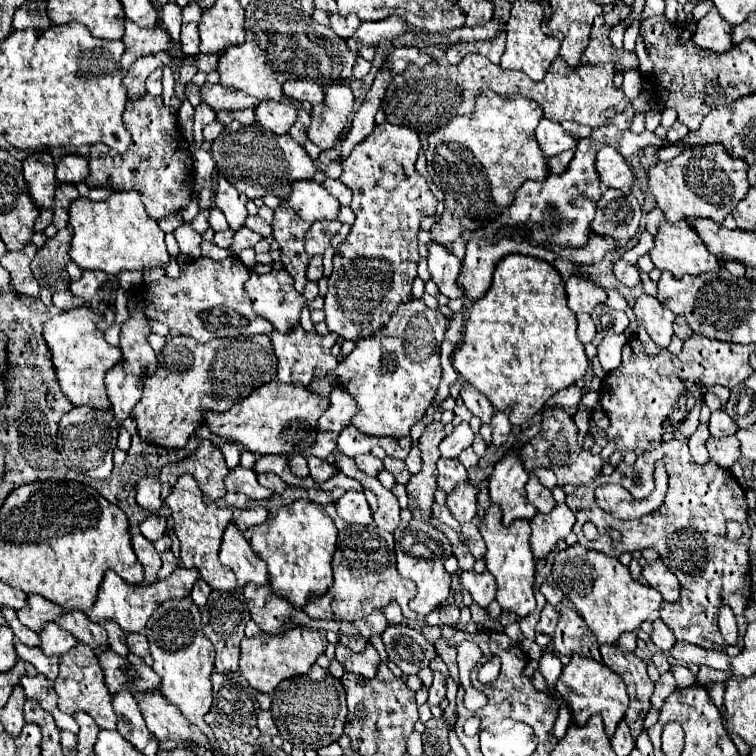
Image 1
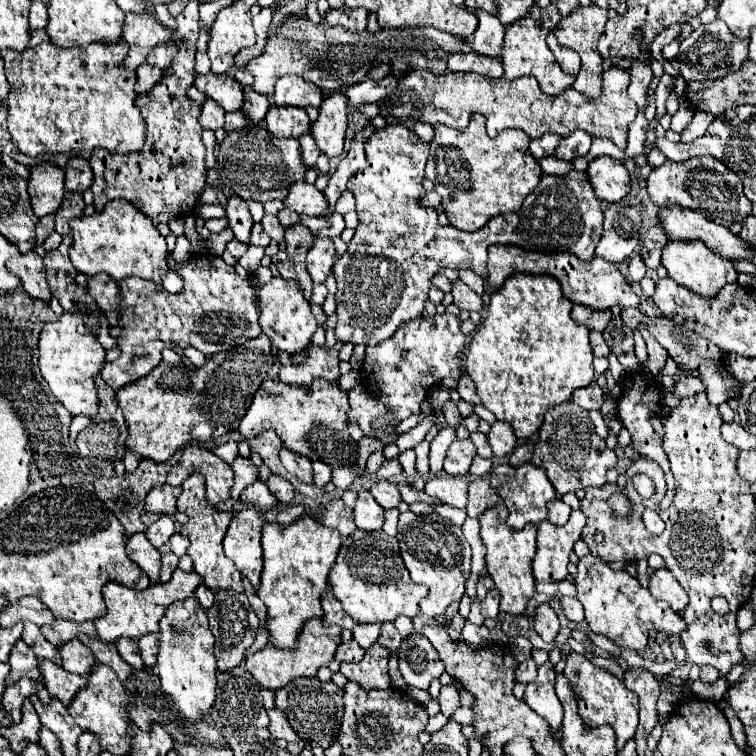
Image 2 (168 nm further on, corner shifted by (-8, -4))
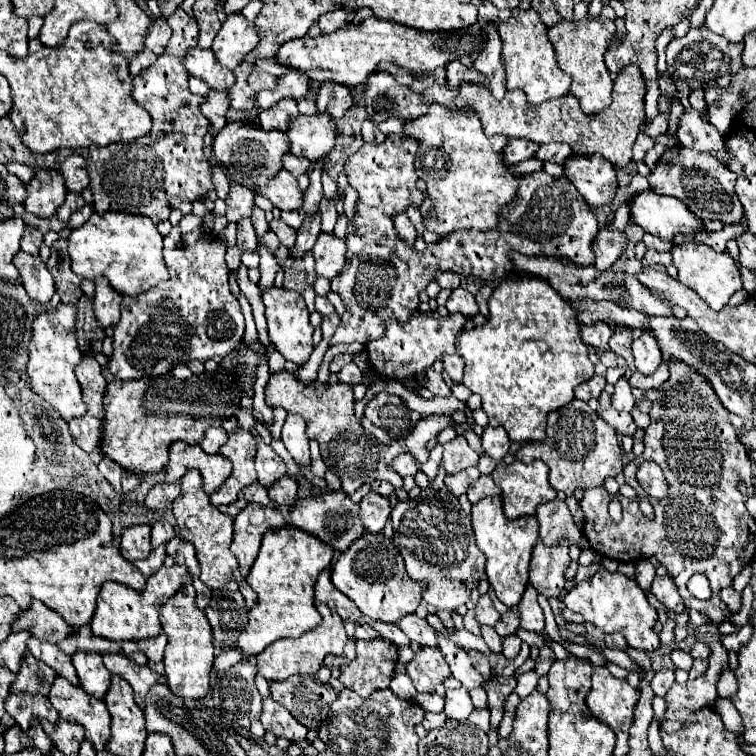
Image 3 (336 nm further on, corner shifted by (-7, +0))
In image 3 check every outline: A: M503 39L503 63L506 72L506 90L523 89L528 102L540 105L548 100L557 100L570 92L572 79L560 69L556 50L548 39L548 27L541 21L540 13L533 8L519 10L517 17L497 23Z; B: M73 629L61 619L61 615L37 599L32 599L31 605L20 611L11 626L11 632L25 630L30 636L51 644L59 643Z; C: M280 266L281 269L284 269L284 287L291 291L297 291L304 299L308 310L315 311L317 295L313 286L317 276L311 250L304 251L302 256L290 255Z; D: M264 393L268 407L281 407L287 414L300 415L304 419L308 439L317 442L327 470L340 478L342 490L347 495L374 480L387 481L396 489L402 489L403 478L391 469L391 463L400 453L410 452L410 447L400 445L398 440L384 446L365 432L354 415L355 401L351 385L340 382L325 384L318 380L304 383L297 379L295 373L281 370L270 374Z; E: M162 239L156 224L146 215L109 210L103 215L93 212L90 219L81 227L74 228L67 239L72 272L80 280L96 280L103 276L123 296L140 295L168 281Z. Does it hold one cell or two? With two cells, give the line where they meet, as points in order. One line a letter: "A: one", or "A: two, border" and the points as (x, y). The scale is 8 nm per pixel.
A: one
B: one
C: one
D: one
E: one

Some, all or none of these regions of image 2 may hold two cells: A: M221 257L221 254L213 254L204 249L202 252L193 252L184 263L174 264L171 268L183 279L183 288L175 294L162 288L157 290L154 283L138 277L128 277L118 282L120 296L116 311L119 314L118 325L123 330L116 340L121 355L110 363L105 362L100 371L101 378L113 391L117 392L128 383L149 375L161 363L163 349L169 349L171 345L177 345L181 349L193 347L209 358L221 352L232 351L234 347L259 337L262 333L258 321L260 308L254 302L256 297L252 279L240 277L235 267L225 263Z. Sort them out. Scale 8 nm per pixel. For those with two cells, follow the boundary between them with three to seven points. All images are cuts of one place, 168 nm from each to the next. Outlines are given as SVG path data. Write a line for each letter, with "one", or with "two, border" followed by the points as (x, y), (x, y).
A: one

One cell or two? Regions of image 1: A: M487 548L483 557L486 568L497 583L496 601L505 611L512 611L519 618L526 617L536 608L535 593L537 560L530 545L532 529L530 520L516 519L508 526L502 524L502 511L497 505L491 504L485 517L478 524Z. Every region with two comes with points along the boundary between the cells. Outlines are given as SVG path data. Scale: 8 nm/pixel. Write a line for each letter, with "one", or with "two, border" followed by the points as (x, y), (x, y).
A: one

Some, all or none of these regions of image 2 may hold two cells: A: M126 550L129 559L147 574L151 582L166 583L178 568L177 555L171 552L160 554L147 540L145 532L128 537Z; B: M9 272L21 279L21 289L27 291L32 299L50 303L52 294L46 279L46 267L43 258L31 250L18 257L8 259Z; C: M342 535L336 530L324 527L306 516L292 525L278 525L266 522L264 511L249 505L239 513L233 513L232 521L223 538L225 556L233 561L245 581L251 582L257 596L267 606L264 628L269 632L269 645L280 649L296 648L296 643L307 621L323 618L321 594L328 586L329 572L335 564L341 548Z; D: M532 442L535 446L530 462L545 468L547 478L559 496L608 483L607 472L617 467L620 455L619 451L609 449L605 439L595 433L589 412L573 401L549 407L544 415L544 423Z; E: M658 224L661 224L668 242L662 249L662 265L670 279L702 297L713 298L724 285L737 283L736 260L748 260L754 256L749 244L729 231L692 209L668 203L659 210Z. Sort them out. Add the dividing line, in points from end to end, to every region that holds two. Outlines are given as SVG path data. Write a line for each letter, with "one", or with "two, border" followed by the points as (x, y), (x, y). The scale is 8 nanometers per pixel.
A: two, border (162, 554), (160, 557), (160, 572), (158, 574), (159, 581)
B: one
C: two, border (266, 522), (261, 529), (262, 568), (260, 582), (256, 590)
D: one
E: two, border (668, 240), (698, 239), (712, 252), (734, 261)

